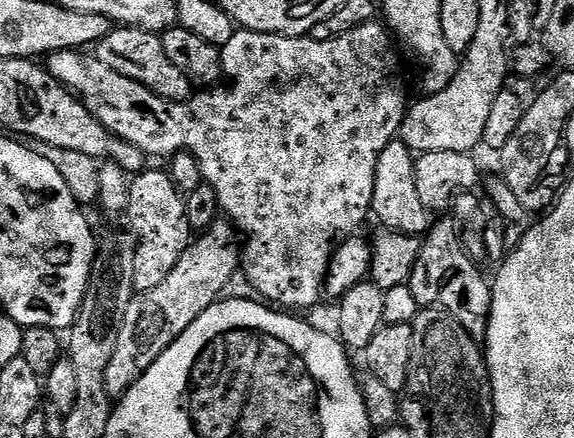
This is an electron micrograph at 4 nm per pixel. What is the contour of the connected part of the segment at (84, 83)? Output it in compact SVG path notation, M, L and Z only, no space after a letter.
M382 23L361 25L344 35L331 41L317 41L311 37L285 37L279 33L257 33L251 29L239 28L228 39L226 45L221 46L222 72L221 81L213 86L211 93L198 93L186 98L185 101L169 101L156 95L148 87L112 71L108 63L100 63L96 55L85 57L85 52L77 49L65 49L59 53L51 53L45 58L44 67L56 80L71 93L75 94L83 105L96 115L98 122L109 133L119 137L122 141L132 143L147 158L163 157L169 159L176 153L188 153L198 161L202 172L202 179L209 185L218 200L219 210L228 218L231 225L239 234L246 236L246 245L240 249L240 269L245 273L252 287L259 292L262 299L281 307L286 311L302 311L310 309L318 300L323 300L326 272L335 249L347 237L357 234L358 229L365 223L366 217L371 216L372 187L376 183L376 163L380 159L380 151L388 147L388 143L399 136L402 121L406 117L408 100L406 101L406 81L402 78L402 69L398 66L398 57L394 54L395 42Z

